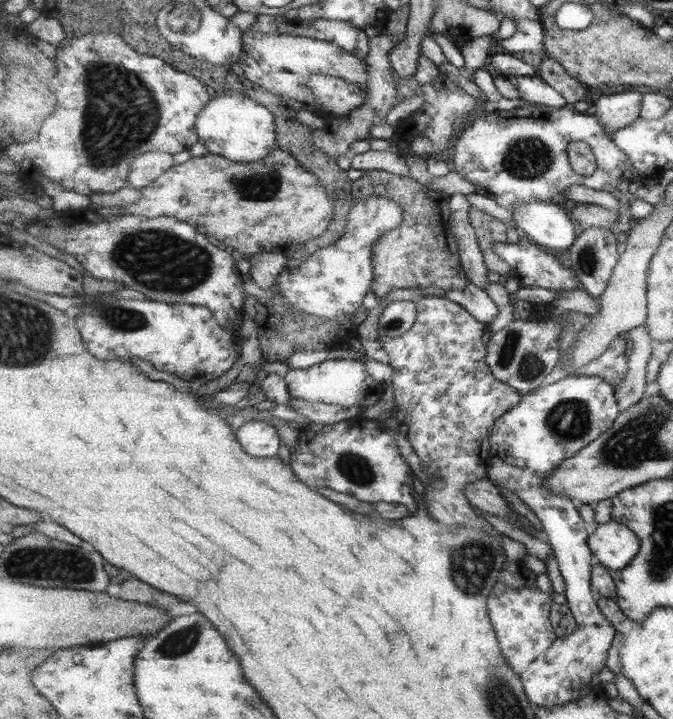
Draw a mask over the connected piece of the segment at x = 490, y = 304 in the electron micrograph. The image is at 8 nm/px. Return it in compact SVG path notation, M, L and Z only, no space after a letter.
M473 283L469 284L465 290L447 291L445 296L463 306L465 311L473 314L479 323L489 325L499 316L497 302L493 302L493 298L489 298L489 294L485 290Z

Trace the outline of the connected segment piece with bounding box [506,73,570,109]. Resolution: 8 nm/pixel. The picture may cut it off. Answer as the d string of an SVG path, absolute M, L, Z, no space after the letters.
M539 74L506 76L519 92L519 98L535 105L560 109L570 106L568 100Z

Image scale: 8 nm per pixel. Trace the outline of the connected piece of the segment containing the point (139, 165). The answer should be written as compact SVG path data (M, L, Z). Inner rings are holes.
M161 151L144 152L132 162L128 181L137 190L147 188L175 165L176 160L172 154Z

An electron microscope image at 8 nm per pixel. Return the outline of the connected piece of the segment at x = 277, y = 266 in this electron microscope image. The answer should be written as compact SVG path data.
M263 252L248 257L251 264L250 276L263 290L269 290L275 285L281 272L284 272L287 265L287 256L278 252Z

